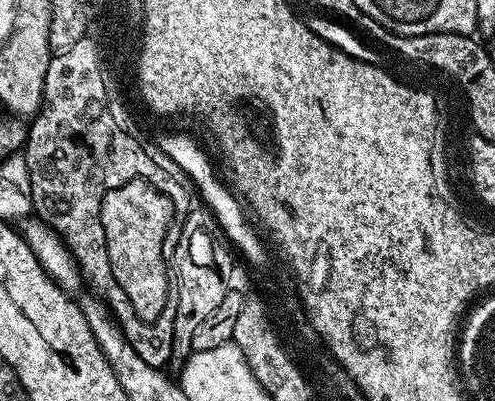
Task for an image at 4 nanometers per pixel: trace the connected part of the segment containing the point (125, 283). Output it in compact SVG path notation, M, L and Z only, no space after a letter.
M142 177L109 190L101 201L101 223L111 272L119 287L127 292L135 316L144 322L155 322L171 296L171 270L163 252L163 238L173 218L172 200Z

